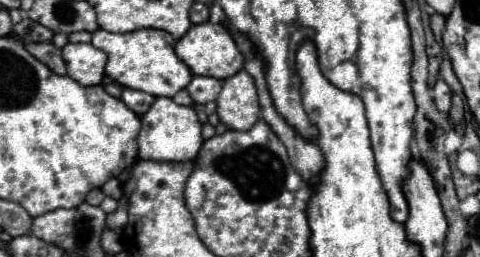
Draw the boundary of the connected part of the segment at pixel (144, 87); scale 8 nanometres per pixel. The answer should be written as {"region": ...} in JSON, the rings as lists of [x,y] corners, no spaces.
{"region":[[[97,29],[93,33],[93,47],[107,53],[109,61],[105,73],[123,87],[145,91],[153,97],[175,97],[191,81],[189,67],[175,55],[175,39],[159,29],[137,29],[131,33],[109,33]]]}

